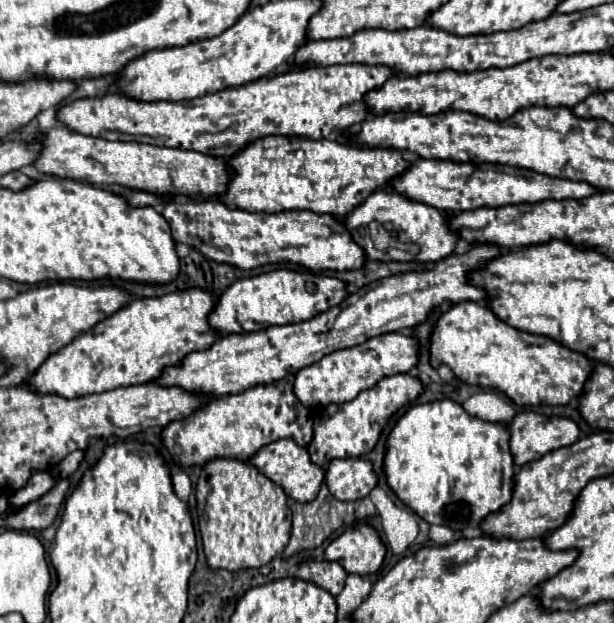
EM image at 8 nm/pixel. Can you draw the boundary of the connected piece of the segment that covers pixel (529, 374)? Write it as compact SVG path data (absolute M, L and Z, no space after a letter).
M473 301L453 305L447 313L439 317L431 337L431 365L437 367L441 363L447 363L453 369L453 373L469 385L503 391L519 407L541 405L541 403L567 405L569 401L581 397L581 393L585 391L585 383L593 373L593 361L587 355L579 351L571 351L563 343L551 337L519 331L507 325L505 321L501 321L499 317L493 317L493 311L485 303L473 303Z

